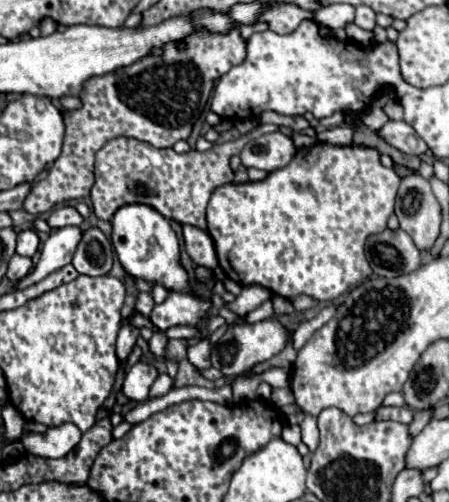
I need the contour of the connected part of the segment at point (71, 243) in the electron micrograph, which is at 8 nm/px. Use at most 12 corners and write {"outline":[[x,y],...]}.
{"outline":[[80,227],[52,231],[40,261],[18,289],[42,281],[72,261]]}

